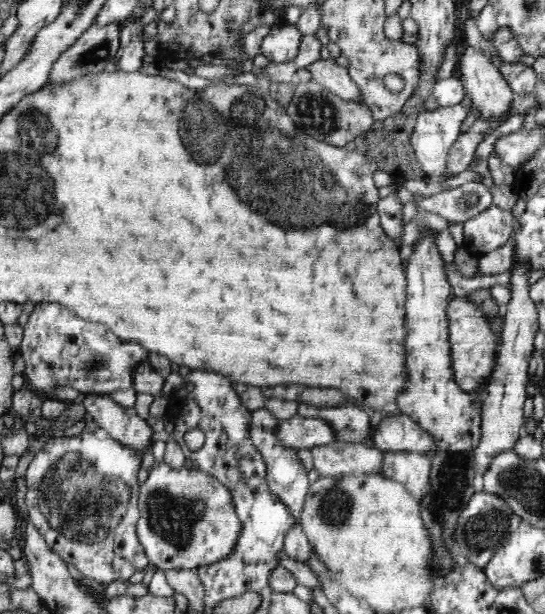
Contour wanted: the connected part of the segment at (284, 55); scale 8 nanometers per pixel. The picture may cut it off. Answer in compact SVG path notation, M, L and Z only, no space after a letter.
M295 25L276 26L261 40L261 54L272 64L291 62L297 56L301 39Z

